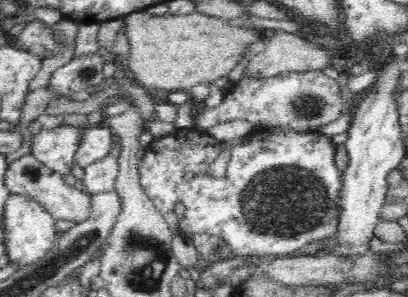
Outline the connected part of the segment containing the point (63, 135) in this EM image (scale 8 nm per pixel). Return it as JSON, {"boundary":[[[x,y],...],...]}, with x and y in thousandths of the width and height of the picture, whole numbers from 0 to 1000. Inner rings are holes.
{"boundary":[[[199,418],[147,421],[127,438],[103,431],[91,458],[78,461],[76,519],[157,593],[172,582],[211,428],[211,418]]]}

